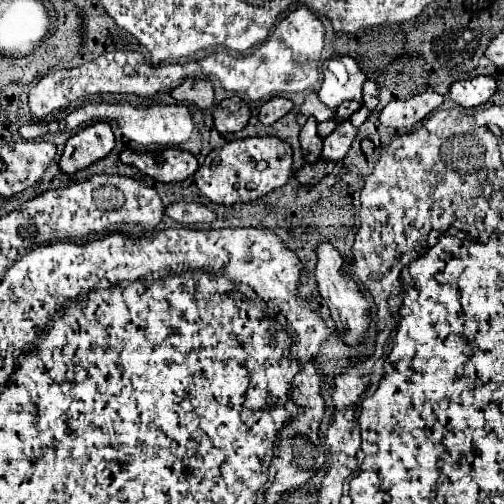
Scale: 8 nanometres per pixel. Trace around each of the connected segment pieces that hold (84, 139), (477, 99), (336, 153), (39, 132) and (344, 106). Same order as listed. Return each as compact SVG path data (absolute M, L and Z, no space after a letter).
M107 121L95 123L91 127L85 127L67 141L59 167L63 173L75 173L107 157L113 147L115 147L115 135L111 131L111 125Z
M475 77L467 81L457 81L451 85L449 97L465 109L483 105L497 91L497 81L493 77Z
M341 121L335 127L335 131L329 137L325 137L325 141L323 141L323 153L321 155L325 159L331 159L331 161L343 159L347 155L349 147L351 147L355 135L357 135L357 127L353 127L351 121Z
M31 123L31 125L23 125L23 127L19 129L19 133L21 133L21 137L25 137L25 139L29 139L29 141L39 139L39 137L47 135L47 123Z
M344 101L337 109L335 116L341 119L348 119L361 107L362 103L357 101Z

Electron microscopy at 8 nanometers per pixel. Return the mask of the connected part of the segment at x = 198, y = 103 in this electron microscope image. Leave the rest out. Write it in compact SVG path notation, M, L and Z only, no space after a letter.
M189 77L189 79L185 79L179 87L175 87L171 91L171 95L177 101L193 103L199 109L209 109L213 105L213 101L215 101L213 83L209 79L203 79L203 77Z

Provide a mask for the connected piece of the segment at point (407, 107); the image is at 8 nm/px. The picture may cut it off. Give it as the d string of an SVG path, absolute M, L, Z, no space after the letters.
M421 93L417 97L405 99L405 101L391 101L379 115L379 121L385 127L393 129L409 129L413 123L427 117L431 111L435 111L443 103L443 97L439 93Z

